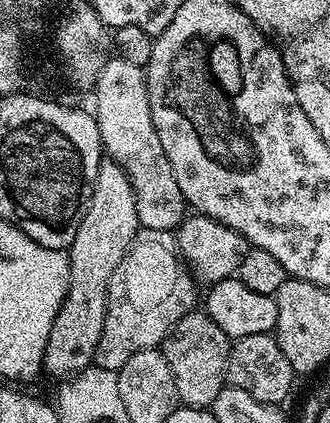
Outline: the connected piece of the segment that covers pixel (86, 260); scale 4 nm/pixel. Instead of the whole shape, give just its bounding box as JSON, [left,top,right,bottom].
[44,161,138,381]

